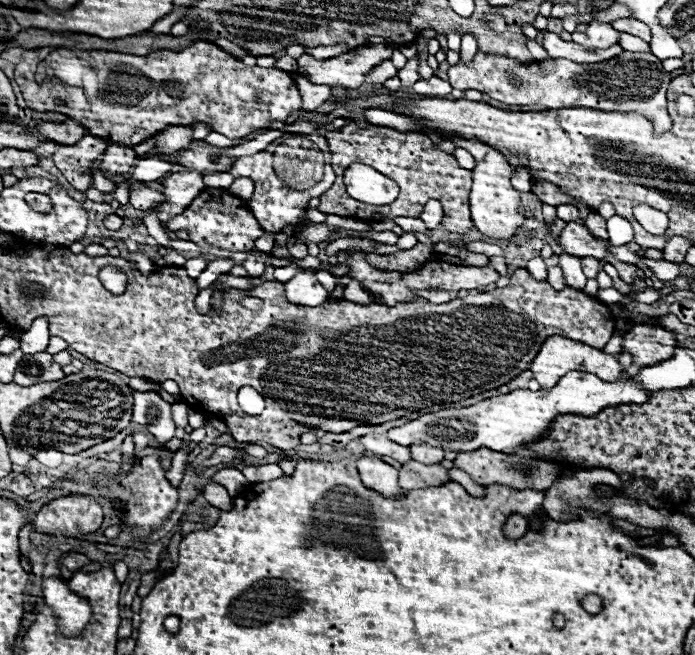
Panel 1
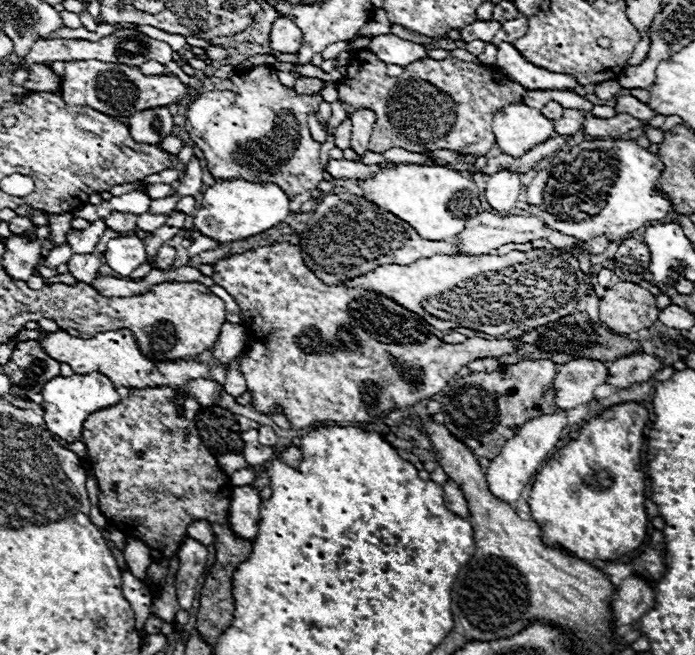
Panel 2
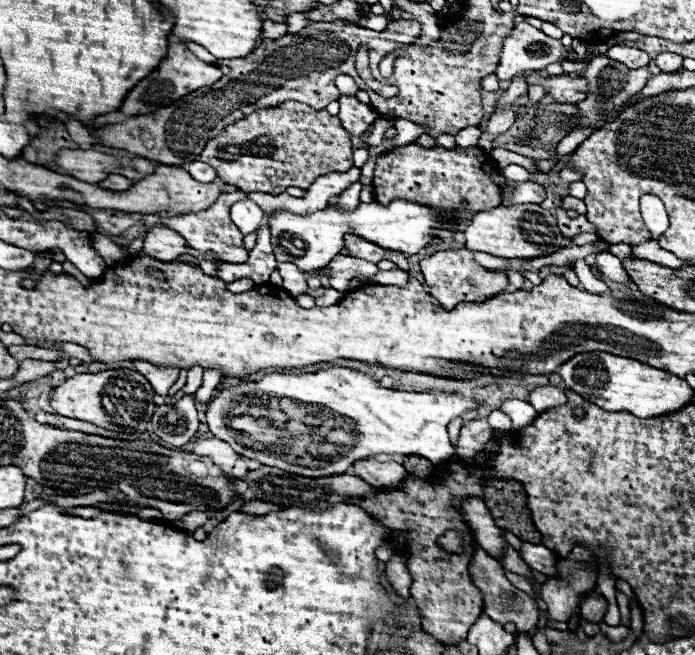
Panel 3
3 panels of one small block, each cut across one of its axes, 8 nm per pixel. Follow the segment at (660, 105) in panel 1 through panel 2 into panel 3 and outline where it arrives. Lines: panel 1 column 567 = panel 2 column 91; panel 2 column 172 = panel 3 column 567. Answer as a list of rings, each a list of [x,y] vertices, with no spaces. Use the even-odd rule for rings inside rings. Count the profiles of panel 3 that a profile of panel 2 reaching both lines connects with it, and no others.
[[[538,74],[528,76],[528,84],[542,84],[548,94],[560,104],[578,104],[588,96],[588,80],[584,78],[570,78],[570,76],[556,76],[556,78],[542,78]]]

